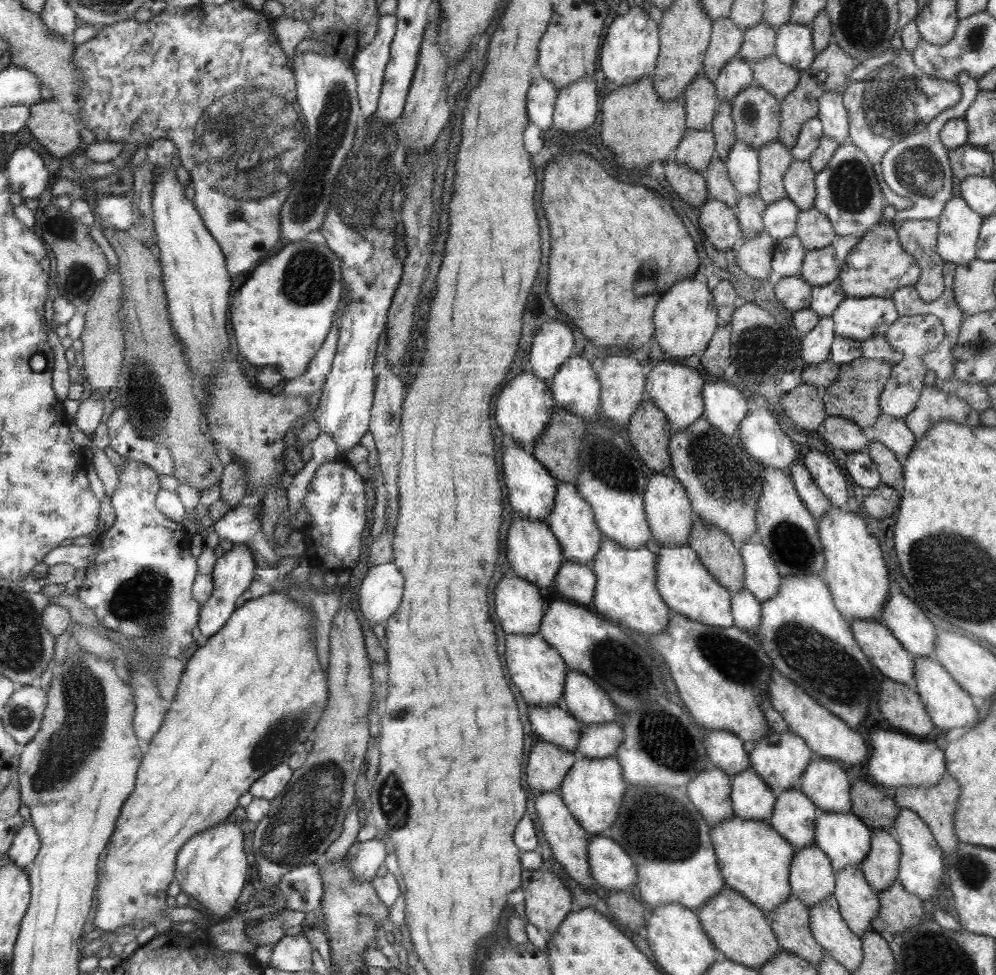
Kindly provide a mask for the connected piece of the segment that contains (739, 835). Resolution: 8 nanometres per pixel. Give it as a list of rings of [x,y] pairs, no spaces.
[[[731,817],[710,830],[716,864],[724,878],[724,884],[744,896],[748,902],[767,912],[780,908],[791,897],[789,872],[795,848],[765,821]]]

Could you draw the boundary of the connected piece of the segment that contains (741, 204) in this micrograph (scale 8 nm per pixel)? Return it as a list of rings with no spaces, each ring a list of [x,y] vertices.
[[[757,194],[740,195],[734,208],[737,209],[737,218],[740,219],[740,227],[744,231],[742,240],[753,239],[764,230],[762,214],[765,207],[766,204]]]

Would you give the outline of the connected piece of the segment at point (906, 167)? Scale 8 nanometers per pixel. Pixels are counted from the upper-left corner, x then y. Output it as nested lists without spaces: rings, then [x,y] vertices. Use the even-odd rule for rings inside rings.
[[[967,73],[958,74],[956,85],[960,87],[960,100],[956,105],[945,109],[937,117],[929,121],[927,128],[917,134],[903,138],[888,148],[888,152],[880,161],[880,176],[889,190],[897,195],[911,199],[913,206],[909,208],[911,216],[919,216],[919,220],[935,221],[941,214],[945,203],[956,193],[956,184],[951,166],[948,162],[948,150],[939,140],[941,127],[952,118],[959,118],[965,114],[967,108],[978,91],[977,81]]]

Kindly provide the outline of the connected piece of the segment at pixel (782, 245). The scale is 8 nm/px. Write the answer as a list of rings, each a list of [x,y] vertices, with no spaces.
[[[795,236],[776,241],[771,257],[771,271],[777,272],[780,278],[798,276],[806,252],[803,243]]]

